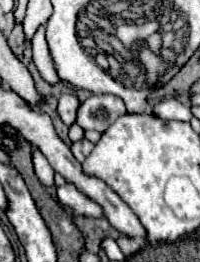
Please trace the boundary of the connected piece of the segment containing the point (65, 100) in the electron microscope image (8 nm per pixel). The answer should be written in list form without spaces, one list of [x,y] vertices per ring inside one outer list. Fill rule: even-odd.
[[[61,95],[59,97],[59,105],[57,105],[57,113],[61,117],[61,121],[65,125],[73,125],[75,123],[75,113],[79,107],[79,99],[75,95]]]

